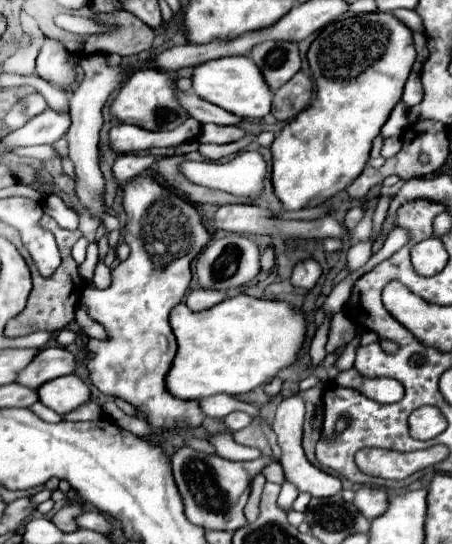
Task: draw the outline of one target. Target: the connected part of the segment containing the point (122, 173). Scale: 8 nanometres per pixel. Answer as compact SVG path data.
M119 156L113 164L113 176L117 182L125 182L129 178L135 178L139 174L145 174L153 162L157 162L161 156L147 156L147 158L137 158L137 156Z

